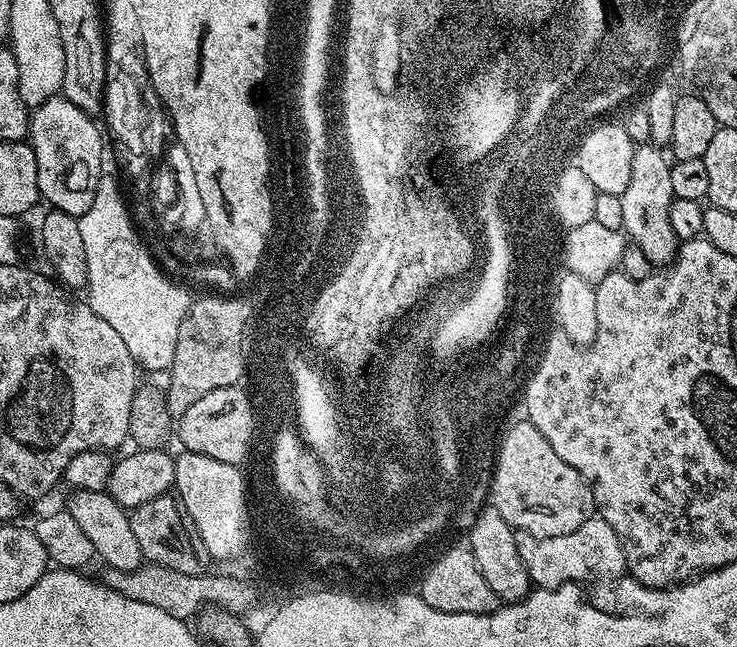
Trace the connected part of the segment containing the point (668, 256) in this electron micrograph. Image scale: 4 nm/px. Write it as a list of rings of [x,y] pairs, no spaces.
[[[641,143],[634,154],[634,162],[630,162],[630,186],[620,196],[622,202],[622,229],[625,237],[650,258],[654,266],[667,266],[676,256],[678,241],[674,228],[670,226],[670,206],[673,202],[670,190],[670,170],[672,164],[669,157],[664,157],[665,149],[655,143]]]

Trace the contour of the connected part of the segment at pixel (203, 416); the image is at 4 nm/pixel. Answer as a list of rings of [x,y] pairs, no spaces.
[[[218,391],[212,396],[204,397],[199,403],[194,402],[184,411],[178,420],[178,440],[190,452],[216,458],[219,462],[226,462],[237,466],[243,465],[248,451],[254,448],[253,438],[250,436],[248,404],[244,396],[238,392]]]

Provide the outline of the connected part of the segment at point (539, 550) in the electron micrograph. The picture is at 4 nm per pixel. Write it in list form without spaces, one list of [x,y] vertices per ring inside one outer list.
[[[599,518],[582,522],[582,526],[578,526],[578,530],[574,530],[570,534],[562,534],[558,538],[542,538],[540,540],[538,537],[525,532],[516,532],[516,545],[518,546],[518,554],[522,554],[522,562],[534,578],[536,588],[557,588],[563,584],[588,582],[591,576],[620,578],[626,572],[622,546],[618,542],[618,534],[614,534],[614,530],[610,530],[610,526],[605,520]]]

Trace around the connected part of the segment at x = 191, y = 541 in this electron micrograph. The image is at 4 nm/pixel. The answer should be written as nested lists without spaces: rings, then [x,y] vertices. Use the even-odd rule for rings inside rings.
[[[175,495],[150,498],[150,502],[142,502],[142,506],[131,509],[130,515],[138,546],[142,546],[142,554],[147,563],[178,570],[178,574],[202,576],[209,571],[210,557],[207,548],[199,536],[194,519]]]

